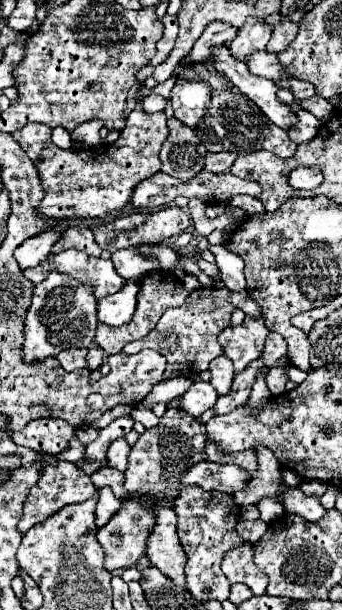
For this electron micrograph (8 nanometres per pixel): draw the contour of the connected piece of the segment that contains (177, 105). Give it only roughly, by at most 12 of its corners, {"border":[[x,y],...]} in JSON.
{"border":[[176,80],[174,116],[196,126],[210,102],[208,82]]}

